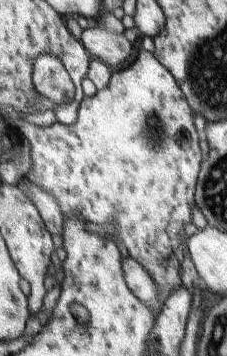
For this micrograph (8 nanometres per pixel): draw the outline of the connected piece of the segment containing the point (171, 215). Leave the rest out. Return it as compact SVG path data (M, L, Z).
M141 48L135 62L113 72L105 89L98 90L94 96L85 96L73 125L58 121L50 126L39 126L21 119L17 121L17 129L32 147L33 167L28 174L29 181L49 191L59 201L64 219L81 215L109 241L125 245L129 256L137 259L153 277L165 305L171 293L184 286L183 276L179 275L185 259L180 232L185 223L192 223L201 162L205 161L194 109L172 71L159 63L152 52Z

